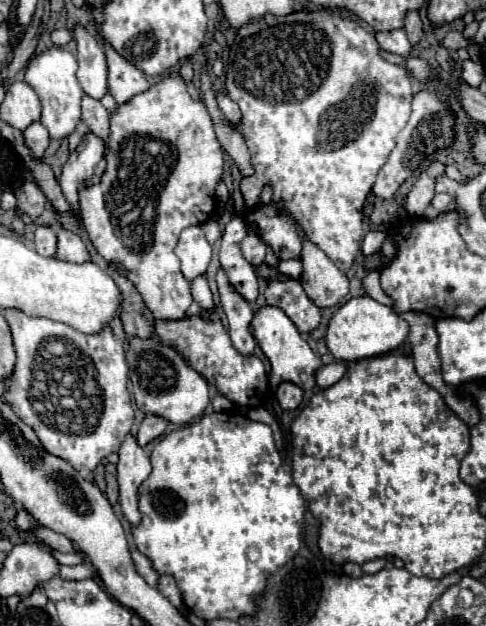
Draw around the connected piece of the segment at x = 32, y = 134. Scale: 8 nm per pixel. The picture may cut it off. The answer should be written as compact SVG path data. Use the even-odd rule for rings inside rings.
M34 121L30 127L24 129L24 143L30 147L34 159L40 159L50 143L46 127L40 121Z

